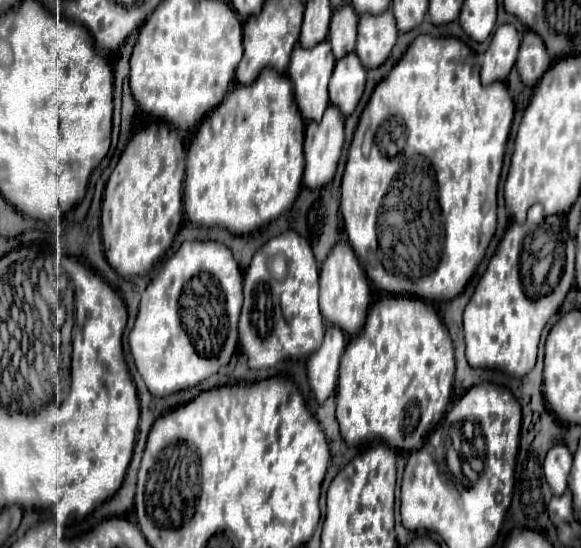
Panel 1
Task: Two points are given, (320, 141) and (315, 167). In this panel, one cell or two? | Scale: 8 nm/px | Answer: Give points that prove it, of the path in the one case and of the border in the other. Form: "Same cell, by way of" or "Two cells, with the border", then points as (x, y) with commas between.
Same cell, by way of (315, 163)

